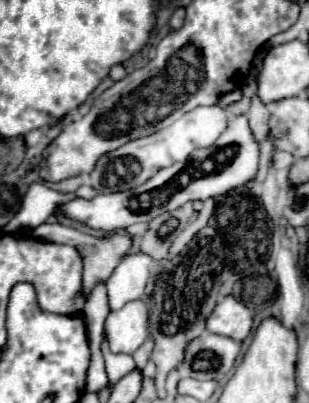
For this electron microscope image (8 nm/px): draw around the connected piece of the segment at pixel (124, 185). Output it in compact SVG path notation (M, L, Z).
M198 106L192 112L186 112L178 122L174 122L170 128L164 128L152 136L128 142L126 146L120 146L118 150L102 156L90 174L90 186L98 192L122 192L130 190L134 186L140 186L148 178L152 178L158 170L172 166L174 162L186 160L192 150L212 146L218 136L228 126L228 114L218 106Z

